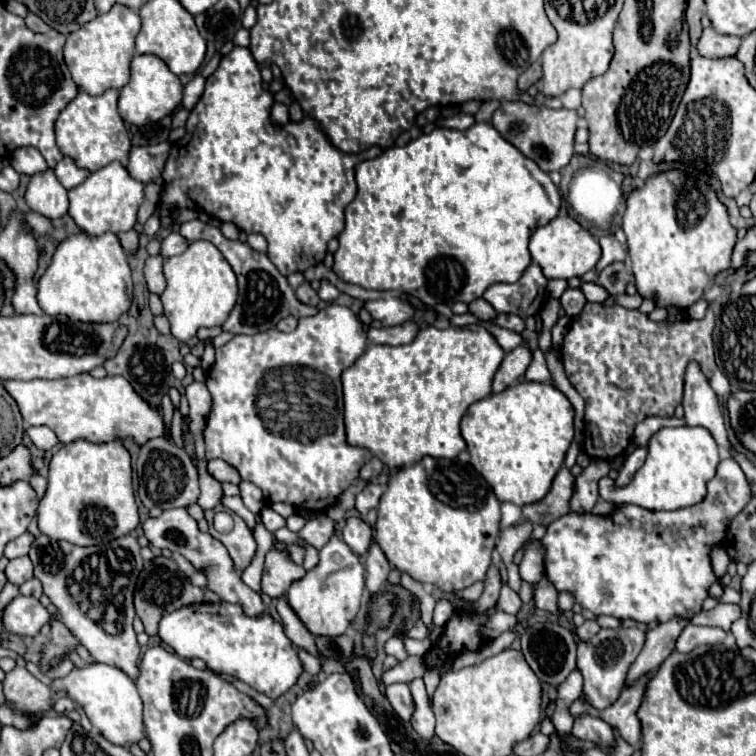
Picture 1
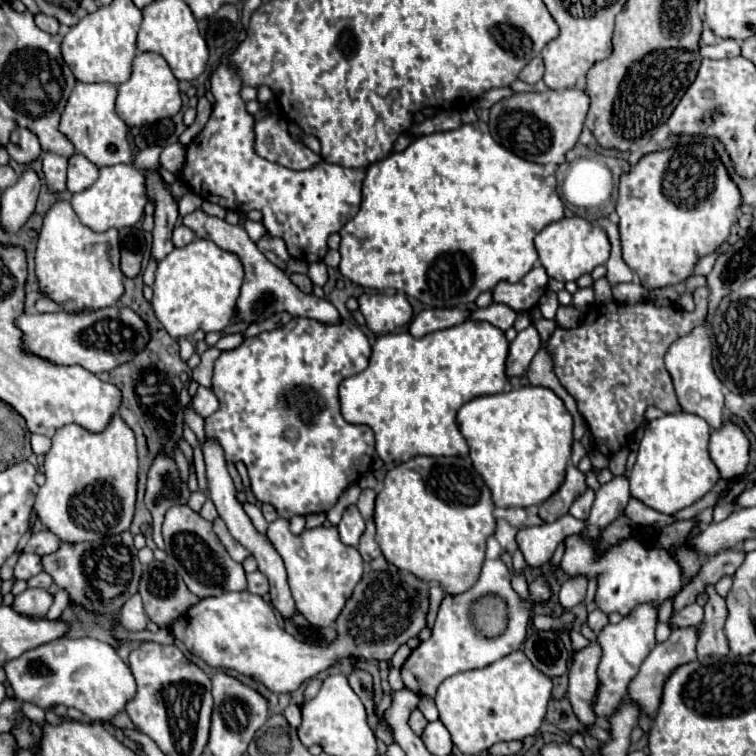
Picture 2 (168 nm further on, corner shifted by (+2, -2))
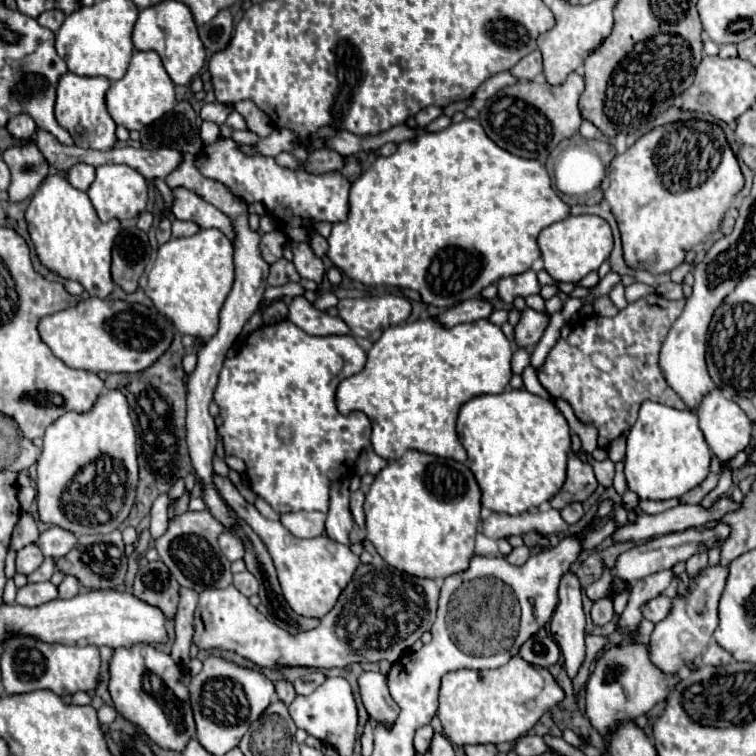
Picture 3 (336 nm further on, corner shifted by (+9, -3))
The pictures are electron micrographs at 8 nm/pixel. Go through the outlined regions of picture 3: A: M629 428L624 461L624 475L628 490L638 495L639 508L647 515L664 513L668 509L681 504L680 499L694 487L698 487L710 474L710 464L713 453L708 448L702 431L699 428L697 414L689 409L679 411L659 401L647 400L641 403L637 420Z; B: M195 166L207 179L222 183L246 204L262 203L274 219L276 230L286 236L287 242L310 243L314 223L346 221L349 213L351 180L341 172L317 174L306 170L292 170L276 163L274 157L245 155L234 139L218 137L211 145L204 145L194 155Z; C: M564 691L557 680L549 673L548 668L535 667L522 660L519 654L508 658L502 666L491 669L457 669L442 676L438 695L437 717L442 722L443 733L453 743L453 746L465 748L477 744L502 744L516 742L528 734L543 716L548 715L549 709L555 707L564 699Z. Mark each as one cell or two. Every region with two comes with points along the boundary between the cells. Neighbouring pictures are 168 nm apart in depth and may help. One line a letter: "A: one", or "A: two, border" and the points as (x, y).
A: two, border (639, 500), (666, 500), (669, 498), (677, 498), (679, 500)
B: one
C: one

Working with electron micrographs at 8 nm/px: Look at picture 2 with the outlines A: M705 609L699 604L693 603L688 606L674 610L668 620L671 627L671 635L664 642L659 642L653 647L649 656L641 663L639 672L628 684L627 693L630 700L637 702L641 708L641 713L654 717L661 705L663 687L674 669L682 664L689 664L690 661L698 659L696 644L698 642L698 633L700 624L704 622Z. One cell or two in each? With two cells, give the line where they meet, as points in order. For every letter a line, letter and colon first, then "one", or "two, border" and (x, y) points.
A: two, border (699, 625), (687, 627), (673, 626), (671, 628)

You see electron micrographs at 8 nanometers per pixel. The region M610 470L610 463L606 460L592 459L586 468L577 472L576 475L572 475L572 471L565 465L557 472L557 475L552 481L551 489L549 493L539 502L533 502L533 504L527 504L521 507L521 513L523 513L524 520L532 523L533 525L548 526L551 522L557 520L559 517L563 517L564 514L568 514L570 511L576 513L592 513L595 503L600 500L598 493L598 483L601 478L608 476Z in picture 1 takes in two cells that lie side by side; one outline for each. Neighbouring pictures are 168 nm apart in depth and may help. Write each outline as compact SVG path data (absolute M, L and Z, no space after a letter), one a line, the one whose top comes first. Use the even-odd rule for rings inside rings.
M592 459L586 468L574 475L573 493L569 506L576 513L592 513L595 503L600 500L598 483L608 476L610 463L606 460Z
M565 465L557 472L549 493L539 502L521 507L524 520L533 525L548 526L570 512L569 501L573 493L574 475Z

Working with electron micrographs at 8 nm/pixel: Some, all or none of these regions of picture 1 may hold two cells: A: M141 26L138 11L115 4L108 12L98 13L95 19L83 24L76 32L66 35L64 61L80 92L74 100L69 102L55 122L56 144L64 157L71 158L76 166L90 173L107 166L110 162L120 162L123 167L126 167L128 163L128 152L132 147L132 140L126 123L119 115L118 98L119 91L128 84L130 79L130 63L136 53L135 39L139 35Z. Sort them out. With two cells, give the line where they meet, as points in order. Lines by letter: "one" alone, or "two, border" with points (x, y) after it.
A: two, border (80, 91), (86, 91), (91, 95), (99, 95), (105, 89), (110, 88), (118, 91)

